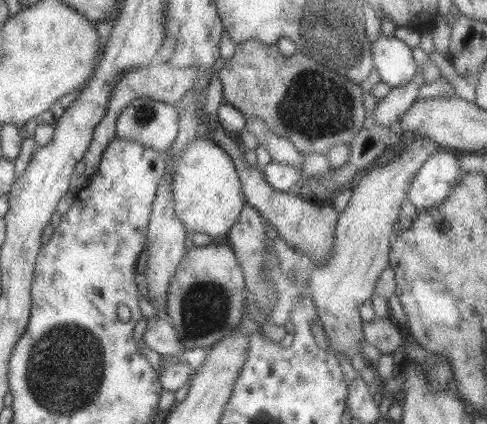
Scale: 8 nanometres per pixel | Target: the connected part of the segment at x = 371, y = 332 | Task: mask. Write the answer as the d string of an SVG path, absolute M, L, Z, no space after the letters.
M377 317L367 322L361 322L363 340L377 348L380 353L392 353L396 356L402 351L403 337L400 336L397 325L389 317Z

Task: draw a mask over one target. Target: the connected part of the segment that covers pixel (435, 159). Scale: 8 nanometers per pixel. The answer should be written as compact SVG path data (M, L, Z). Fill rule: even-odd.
M438 149L427 156L415 176L411 178L405 201L422 211L447 198L455 180L463 172L459 169L458 153Z

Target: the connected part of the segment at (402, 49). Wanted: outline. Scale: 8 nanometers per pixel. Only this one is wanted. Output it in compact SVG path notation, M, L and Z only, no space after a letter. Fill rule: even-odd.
M380 33L370 49L373 69L390 88L405 86L417 73L412 48L394 37L383 37Z

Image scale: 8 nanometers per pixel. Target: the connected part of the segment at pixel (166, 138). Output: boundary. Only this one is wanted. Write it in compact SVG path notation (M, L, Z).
M136 97L116 117L115 137L138 141L155 152L166 152L178 129L178 110L173 104Z

